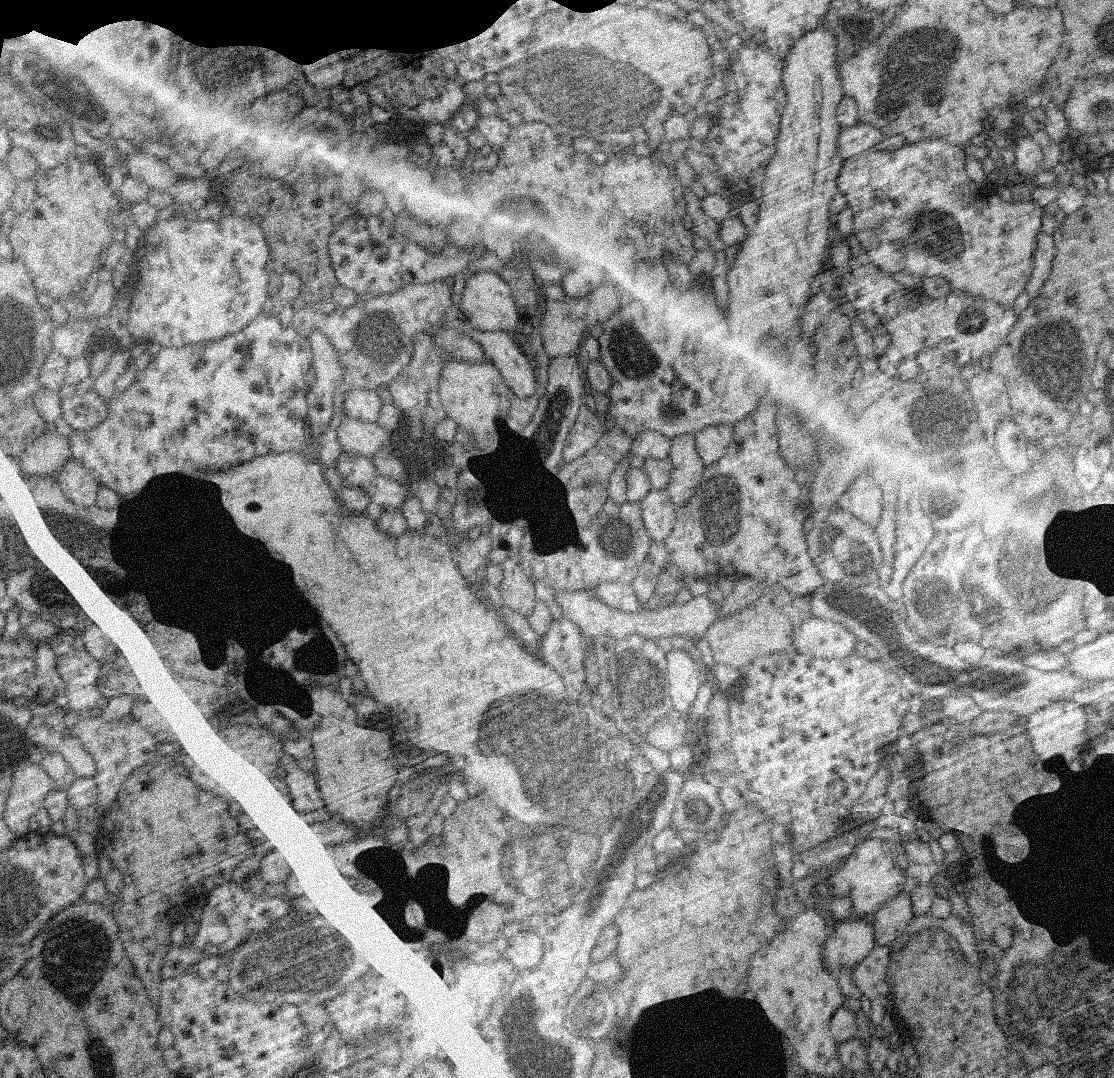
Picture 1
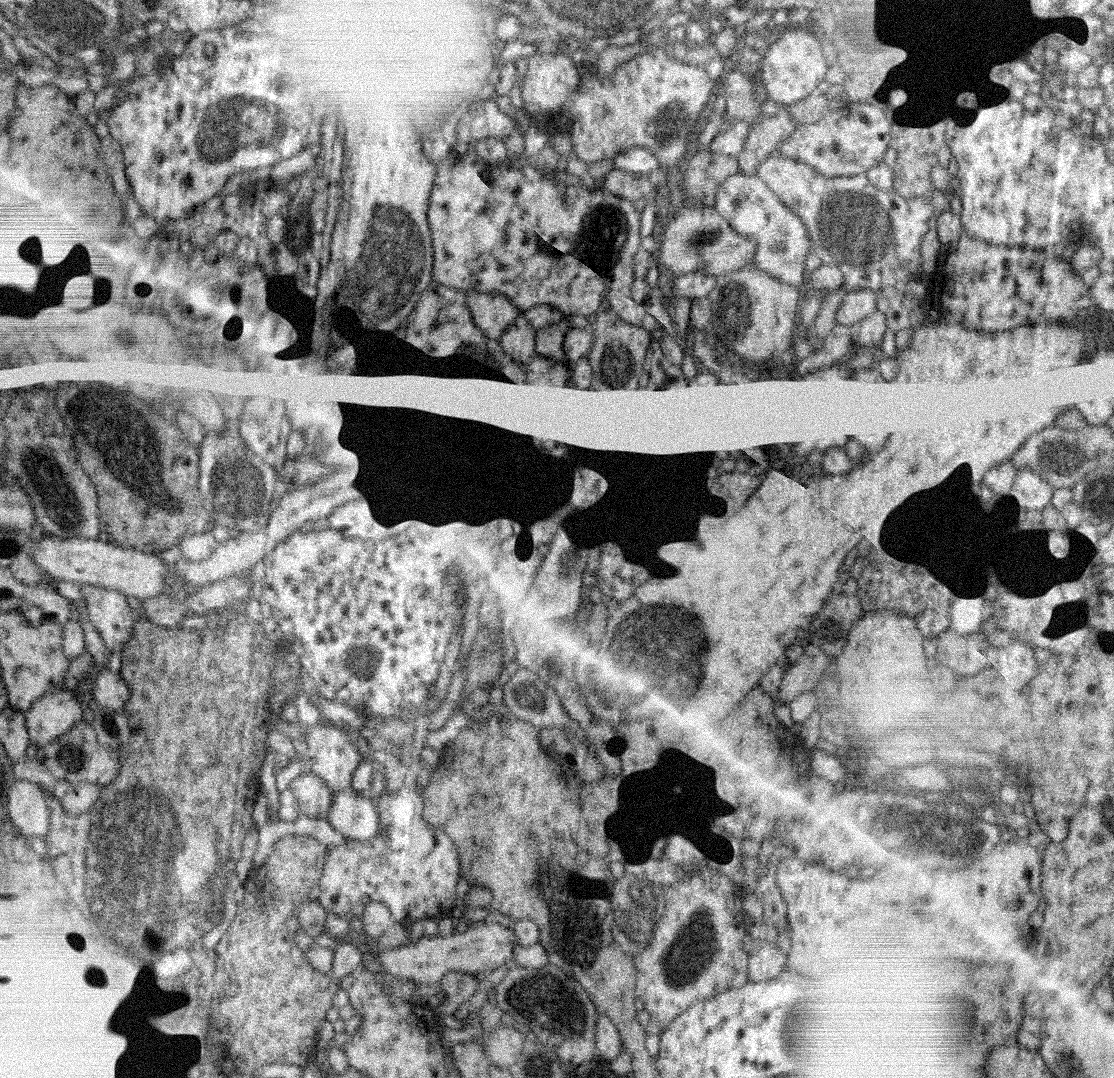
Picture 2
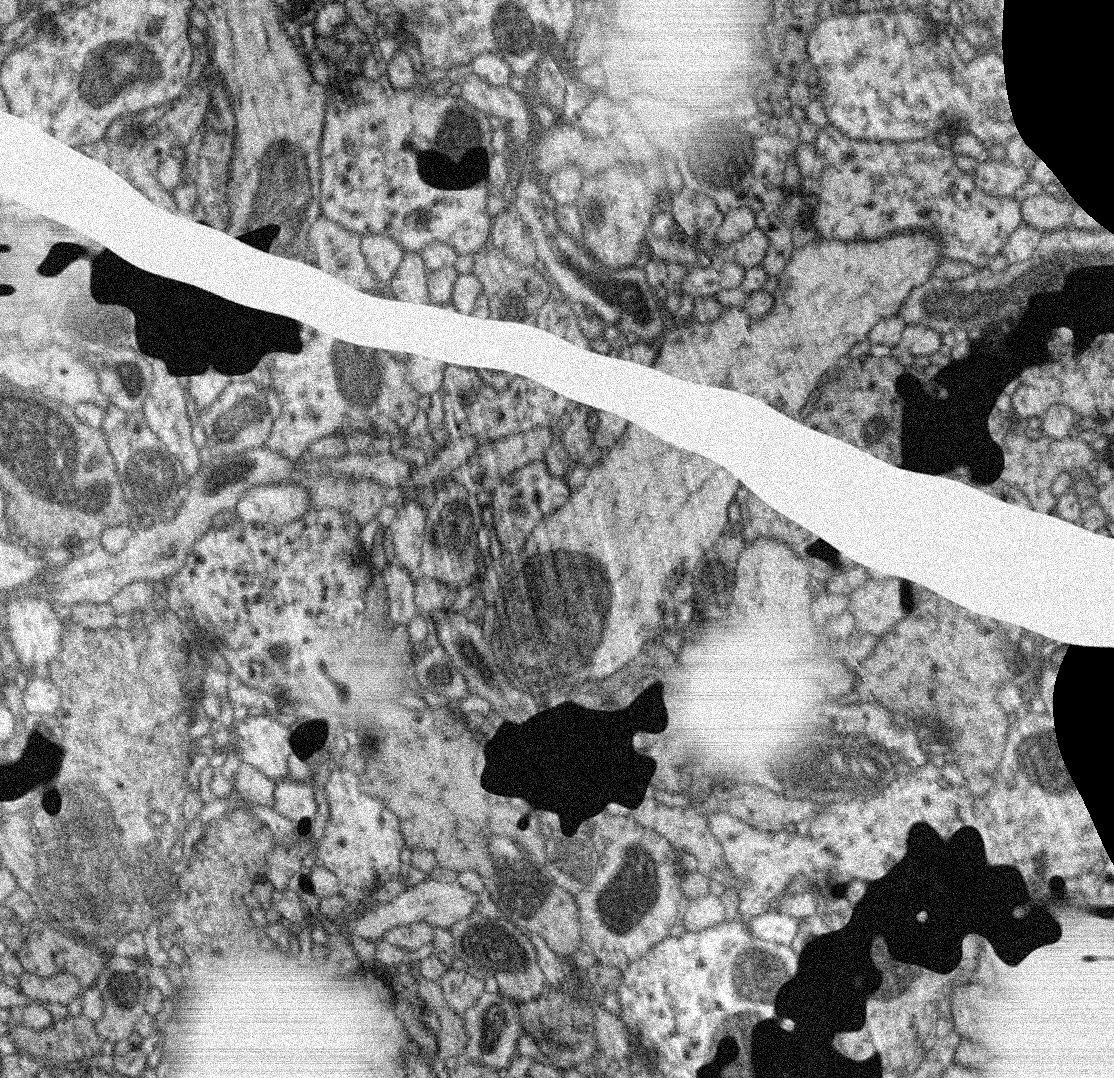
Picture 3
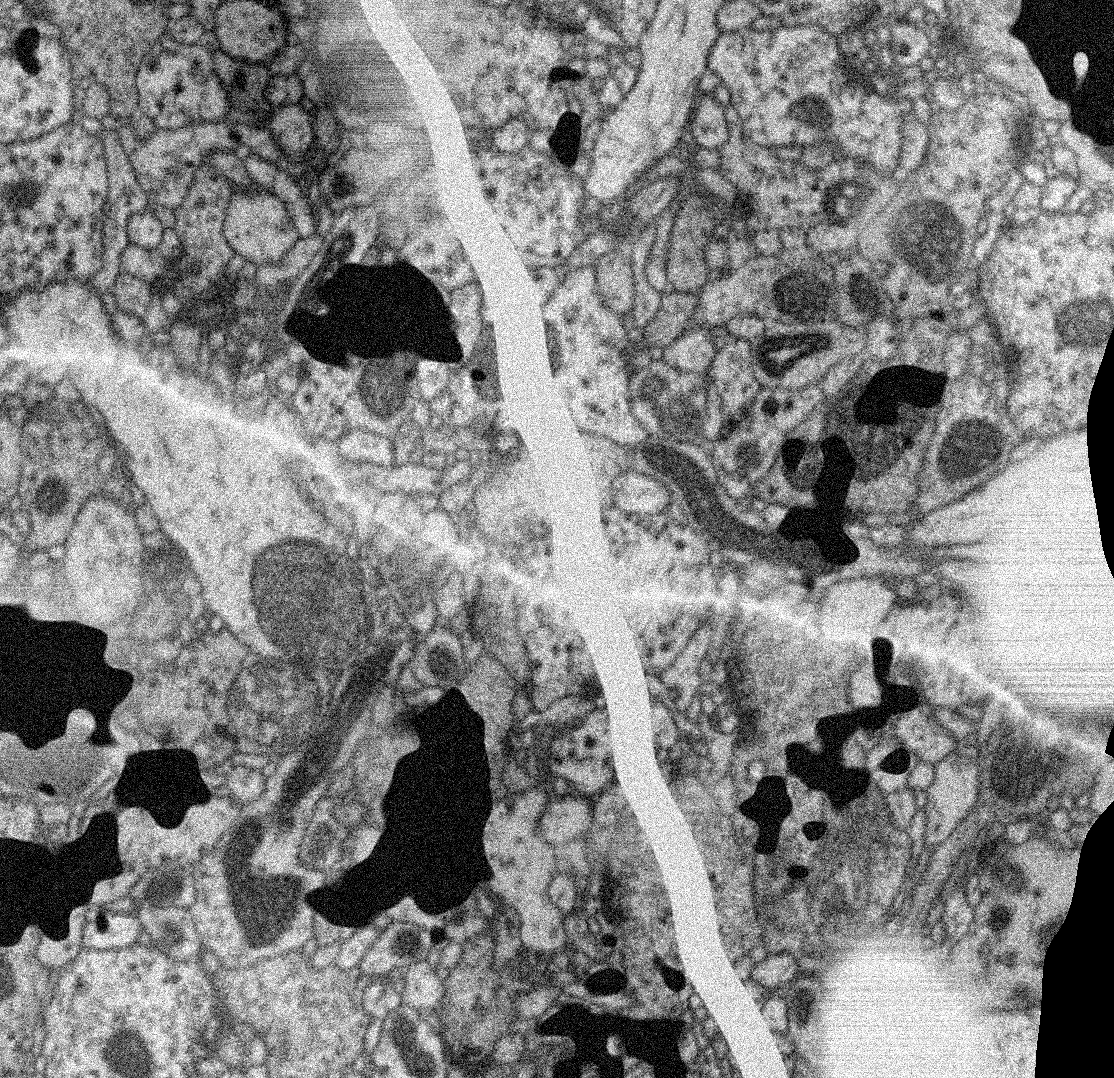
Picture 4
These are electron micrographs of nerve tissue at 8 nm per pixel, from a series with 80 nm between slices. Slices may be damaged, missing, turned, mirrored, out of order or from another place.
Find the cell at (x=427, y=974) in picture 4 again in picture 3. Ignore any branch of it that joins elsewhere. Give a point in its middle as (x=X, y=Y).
(x=460, y=991)

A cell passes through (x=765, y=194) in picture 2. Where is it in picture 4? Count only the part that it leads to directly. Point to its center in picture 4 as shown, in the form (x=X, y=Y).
(x=293, y=126)

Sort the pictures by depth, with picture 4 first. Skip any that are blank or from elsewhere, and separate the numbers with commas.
4, 1, 3, 2

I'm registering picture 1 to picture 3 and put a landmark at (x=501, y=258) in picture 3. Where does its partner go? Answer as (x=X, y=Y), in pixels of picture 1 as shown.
(x=595, y=452)

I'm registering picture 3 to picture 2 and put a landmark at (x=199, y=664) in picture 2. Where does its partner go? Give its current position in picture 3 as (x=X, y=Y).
(x=119, y=663)

